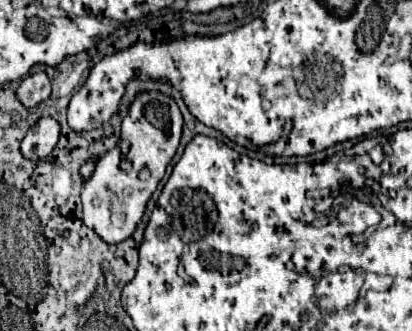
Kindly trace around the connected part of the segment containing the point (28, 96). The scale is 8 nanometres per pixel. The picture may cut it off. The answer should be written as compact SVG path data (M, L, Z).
M44 72L32 74L28 78L22 80L22 84L16 90L18 100L22 102L22 106L26 108L34 108L40 102L44 102L50 96L50 80Z

